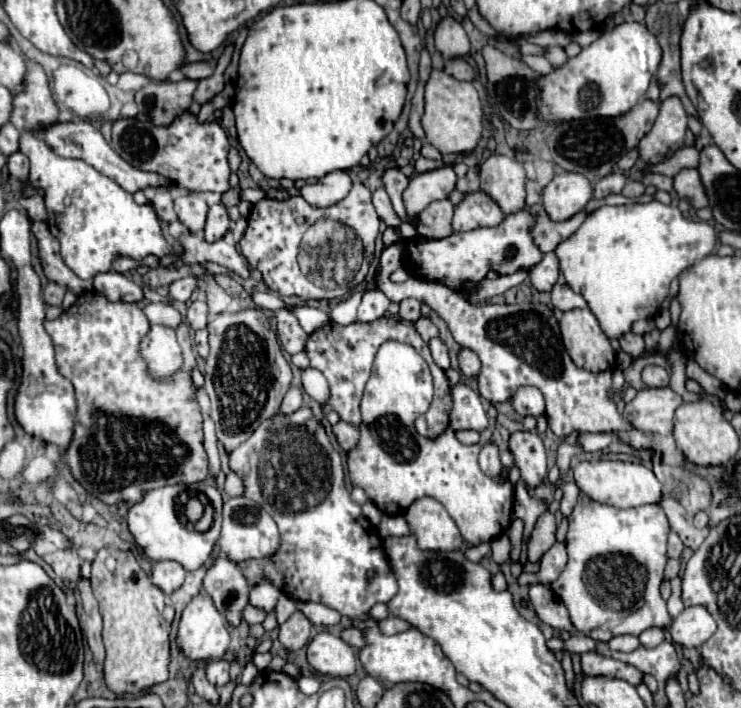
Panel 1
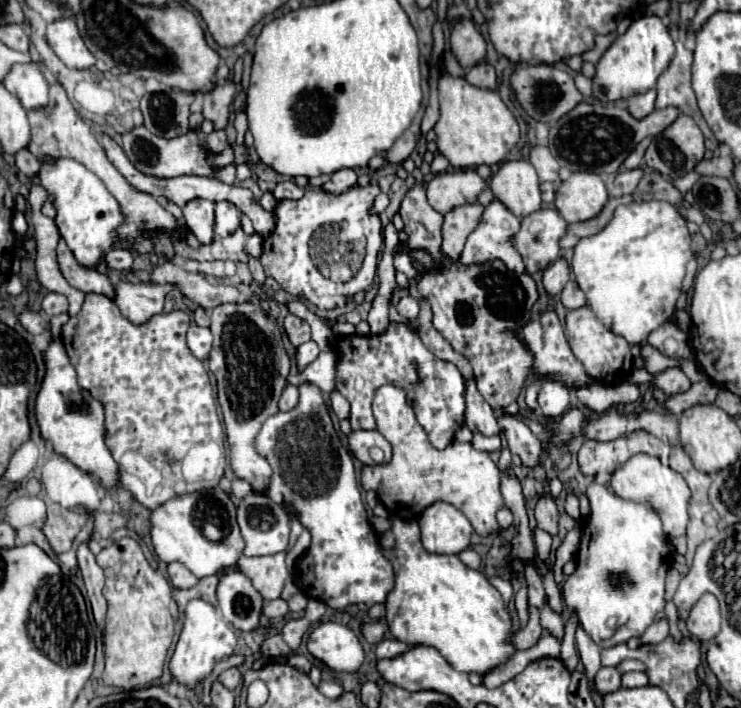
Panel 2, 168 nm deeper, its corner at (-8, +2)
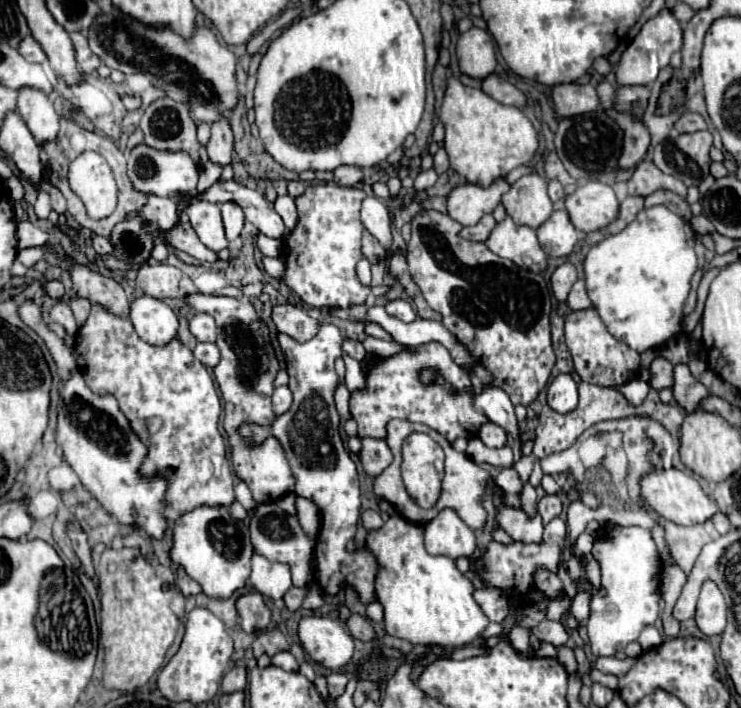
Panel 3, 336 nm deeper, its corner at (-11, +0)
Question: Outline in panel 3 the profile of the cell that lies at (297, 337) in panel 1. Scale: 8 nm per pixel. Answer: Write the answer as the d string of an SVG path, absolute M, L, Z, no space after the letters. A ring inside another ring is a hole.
M295 304L273 306L271 318L273 318L279 332L285 332L285 334L289 334L291 338L295 338L299 342L305 342L305 340L309 340L317 334L319 322Z

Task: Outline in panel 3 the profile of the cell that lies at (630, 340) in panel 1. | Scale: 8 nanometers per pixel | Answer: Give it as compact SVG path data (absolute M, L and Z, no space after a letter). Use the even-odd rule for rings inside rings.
M655 358L651 364L651 380L649 384L655 390L663 390L663 388L671 388L673 386L673 364L667 362L665 358Z

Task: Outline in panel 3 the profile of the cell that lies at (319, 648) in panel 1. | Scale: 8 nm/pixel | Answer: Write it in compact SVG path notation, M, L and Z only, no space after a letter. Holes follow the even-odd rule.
M303 616L297 634L309 658L329 670L341 670L353 656L351 634L331 618Z

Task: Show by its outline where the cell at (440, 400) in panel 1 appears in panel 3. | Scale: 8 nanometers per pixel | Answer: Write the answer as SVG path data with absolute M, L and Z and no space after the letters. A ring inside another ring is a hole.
M437 342L421 344L415 350L405 350L399 352L387 360L381 360L369 374L367 374L367 390L353 392L351 394L351 414L355 422L359 424L359 436L365 438L385 438L387 436L387 422L393 418L409 420L409 422L421 422L427 424L429 428L437 430L443 434L449 442L455 438L473 438L479 434L479 428L489 422L485 414L479 414L473 404L469 392L463 394L453 394L449 386L423 386L417 380L417 372L421 368L437 368L443 370L447 384L453 384L459 390L467 390L469 376L455 364L451 354L447 352L445 346Z

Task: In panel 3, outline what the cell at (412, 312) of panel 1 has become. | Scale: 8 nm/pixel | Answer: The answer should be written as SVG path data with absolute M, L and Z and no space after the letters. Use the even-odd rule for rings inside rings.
M393 300L393 302L387 302L385 304L385 310L389 316L395 316L399 318L401 322L413 322L417 318L415 310L405 302L405 300Z

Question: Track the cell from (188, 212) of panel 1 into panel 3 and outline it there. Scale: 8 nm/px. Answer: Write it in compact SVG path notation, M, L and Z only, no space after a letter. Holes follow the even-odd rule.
M199 200L187 210L187 216L189 216L189 222L191 222L193 230L197 232L199 240L207 248L219 252L219 250L229 246L229 242L225 238L223 222L221 222L219 204L213 204L213 202L207 202L207 200Z

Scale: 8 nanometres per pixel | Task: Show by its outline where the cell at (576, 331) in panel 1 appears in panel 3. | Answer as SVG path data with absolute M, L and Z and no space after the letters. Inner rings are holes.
M595 308L577 310L565 318L565 342L573 356L575 370L583 382L619 388L631 382L639 372L639 354L609 334Z

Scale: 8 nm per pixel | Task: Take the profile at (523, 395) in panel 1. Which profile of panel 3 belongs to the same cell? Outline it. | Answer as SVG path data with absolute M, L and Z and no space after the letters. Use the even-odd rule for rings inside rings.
M559 374L547 390L547 404L559 414L567 414L575 410L577 402L579 402L577 382L573 380L571 374Z

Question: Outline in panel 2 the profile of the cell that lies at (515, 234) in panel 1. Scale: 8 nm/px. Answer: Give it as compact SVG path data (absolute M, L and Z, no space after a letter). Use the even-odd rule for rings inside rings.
M542 208L522 218L520 232L512 236L512 246L520 252L526 272L544 270L558 258L558 240L566 232L566 220L550 208Z

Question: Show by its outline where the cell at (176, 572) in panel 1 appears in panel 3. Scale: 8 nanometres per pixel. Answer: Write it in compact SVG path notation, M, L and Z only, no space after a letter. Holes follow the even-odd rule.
M183 568L177 570L177 586L181 588L183 596L191 596L191 594L199 594L201 592L201 586L193 578L189 578Z

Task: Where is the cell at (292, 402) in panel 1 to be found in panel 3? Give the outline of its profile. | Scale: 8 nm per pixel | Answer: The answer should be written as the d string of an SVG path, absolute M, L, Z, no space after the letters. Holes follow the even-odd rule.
M287 386L275 388L275 392L273 392L273 412L277 416L287 412L291 408L291 402L293 402L293 396L291 396L291 390Z

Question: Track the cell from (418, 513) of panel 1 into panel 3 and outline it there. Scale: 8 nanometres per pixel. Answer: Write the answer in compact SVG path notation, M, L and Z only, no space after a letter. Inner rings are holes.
M441 510L425 526L425 548L429 554L441 554L449 558L471 556L477 548L473 530L455 514L455 510Z

